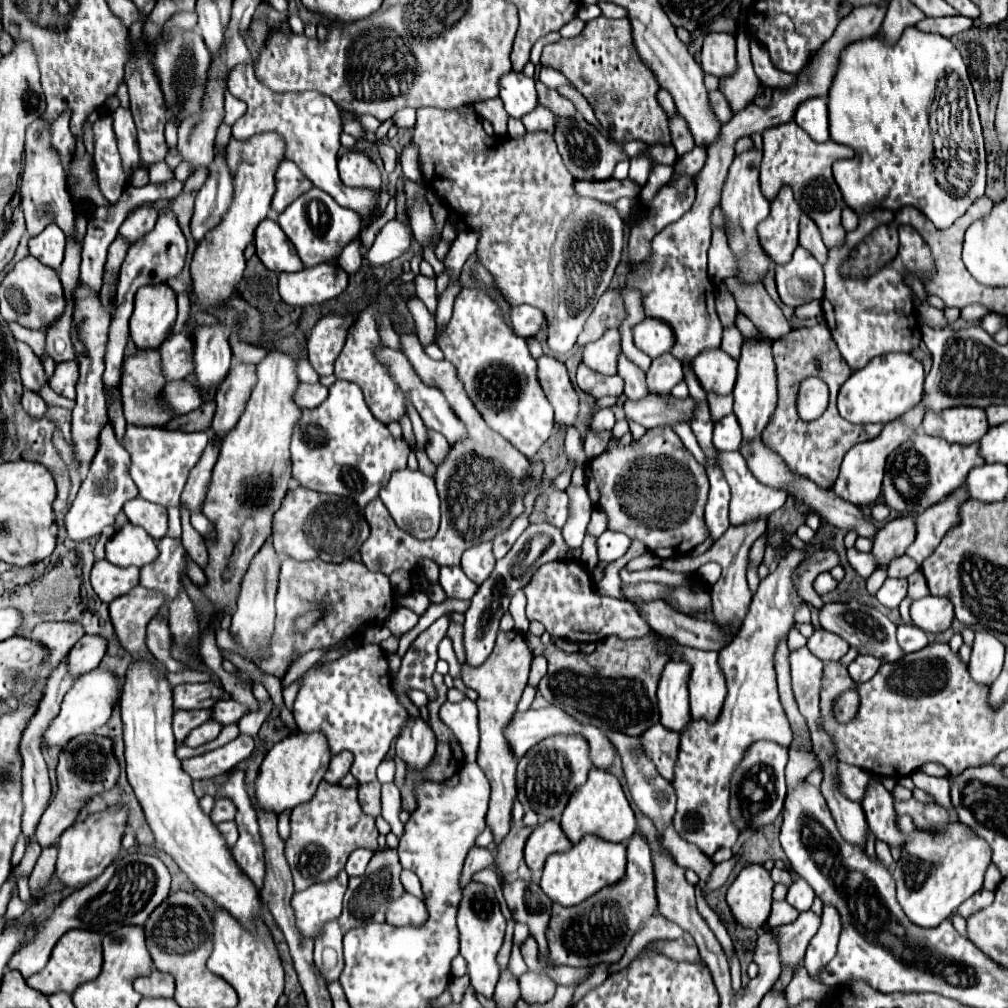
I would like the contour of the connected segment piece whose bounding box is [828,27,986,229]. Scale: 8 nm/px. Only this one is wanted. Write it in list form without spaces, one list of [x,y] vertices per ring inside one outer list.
[[[910,27],[902,33],[896,45],[884,45],[876,35],[870,39],[862,39],[858,43],[852,43],[842,51],[840,67],[836,71],[830,97],[828,97],[828,111],[830,111],[830,135],[834,141],[848,145],[854,149],[854,159],[850,161],[838,161],[834,163],[834,179],[842,191],[844,203],[858,215],[872,213],[872,209],[878,209],[880,205],[884,209],[898,211],[902,207],[918,207],[922,213],[928,215],[928,219],[938,229],[948,229],[954,225],[954,221],[968,211],[968,207],[984,195],[986,181],[984,177],[978,177],[970,183],[968,193],[964,197],[952,197],[948,191],[944,191],[938,181],[934,179],[934,147],[932,147],[932,135],[930,127],[926,127],[926,111],[930,111],[930,99],[934,99],[934,87],[938,87],[938,79],[946,73],[962,73],[962,81],[966,83],[966,89],[970,91],[966,65],[958,53],[958,49],[942,35],[934,33],[922,33],[916,27]]]

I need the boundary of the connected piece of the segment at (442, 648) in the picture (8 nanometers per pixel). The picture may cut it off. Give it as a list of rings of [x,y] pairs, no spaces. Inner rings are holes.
[[[448,635],[442,637],[442,641],[440,641],[440,645],[438,645],[438,653],[440,653],[440,659],[448,661],[448,665],[450,665],[450,675],[456,677],[458,671],[460,671],[460,665],[458,665],[458,661],[456,661],[456,655],[454,655],[454,649],[452,649],[452,641],[450,641]]]

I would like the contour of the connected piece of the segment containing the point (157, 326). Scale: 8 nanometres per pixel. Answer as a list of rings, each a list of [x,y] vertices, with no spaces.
[[[166,283],[140,287],[130,317],[130,337],[138,347],[162,345],[176,321],[176,293]]]

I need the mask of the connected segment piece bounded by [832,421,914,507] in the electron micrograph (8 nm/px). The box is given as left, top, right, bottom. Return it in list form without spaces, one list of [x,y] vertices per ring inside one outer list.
[[[894,421],[894,423],[884,425],[884,431],[878,435],[878,439],[872,439],[872,441],[854,445],[854,447],[846,453],[846,457],[844,457],[844,463],[842,463],[842,467],[840,467],[840,475],[838,475],[838,479],[836,479],[836,483],[834,483],[834,487],[832,487],[832,491],[834,491],[840,499],[844,499],[844,501],[848,501],[848,503],[852,503],[852,505],[856,505],[856,507],[874,505],[876,499],[878,499],[880,493],[882,493],[882,477],[884,477],[884,461],[886,461],[886,457],[888,457],[900,443],[904,443],[906,439],[910,439],[910,435],[914,435],[914,431],[906,429],[900,421]]]

